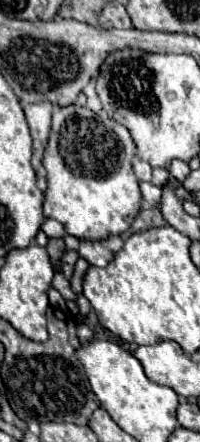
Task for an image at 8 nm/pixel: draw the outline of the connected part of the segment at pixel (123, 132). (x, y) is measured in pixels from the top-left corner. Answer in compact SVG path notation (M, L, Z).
M68 105L60 107L52 115L52 133L48 147L44 151L44 167L46 167L46 201L44 201L44 215L62 223L68 235L78 239L92 239L102 241L108 235L124 233L140 211L140 187L138 179L132 169L132 159L136 155L136 145L126 127L114 123L114 129L100 127L100 117L94 115L86 107Z

